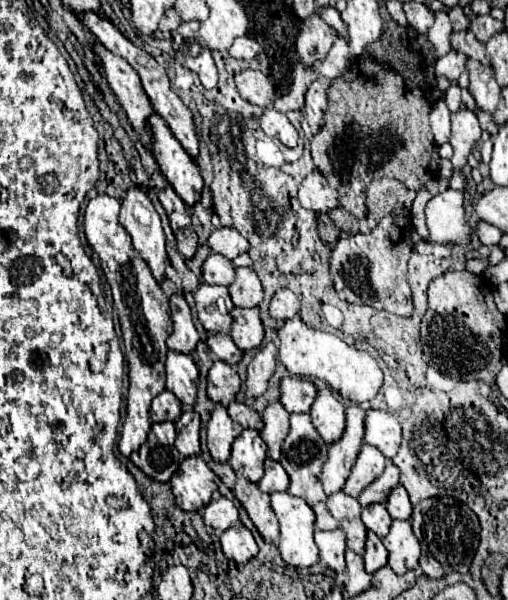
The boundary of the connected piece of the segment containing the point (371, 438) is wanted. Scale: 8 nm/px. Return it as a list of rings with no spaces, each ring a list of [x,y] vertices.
[[[383,410],[365,412],[365,442],[379,448],[387,458],[393,458],[401,444],[401,426],[397,418]]]

